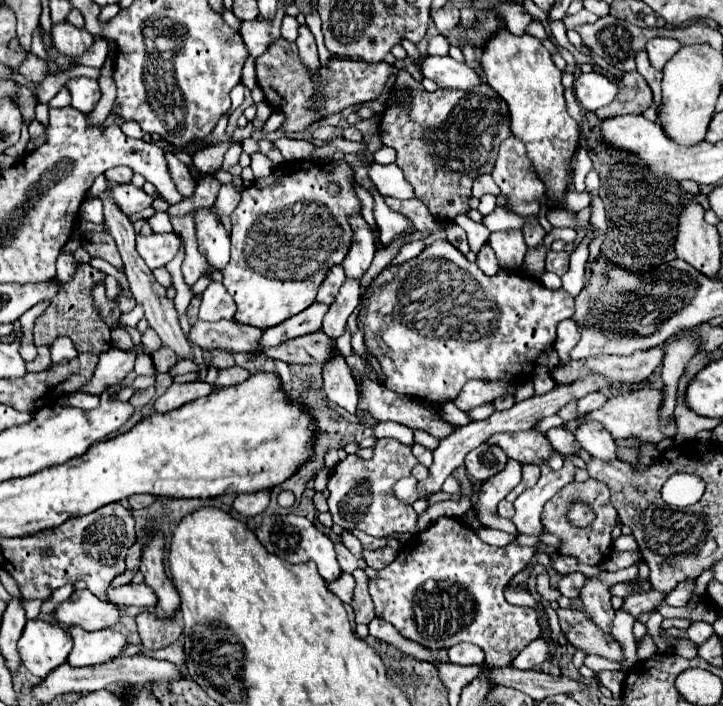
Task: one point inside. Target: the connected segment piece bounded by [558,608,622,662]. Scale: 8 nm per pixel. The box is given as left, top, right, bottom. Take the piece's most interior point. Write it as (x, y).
(580, 631)

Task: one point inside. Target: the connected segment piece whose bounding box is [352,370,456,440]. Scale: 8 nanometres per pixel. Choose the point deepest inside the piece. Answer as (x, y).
(377, 402)

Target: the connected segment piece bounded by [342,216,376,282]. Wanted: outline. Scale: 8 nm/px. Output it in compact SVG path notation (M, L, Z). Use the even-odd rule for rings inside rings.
M354 216L352 224L354 224L354 244L350 246L350 252L348 252L346 260L342 262L342 268L350 280L360 282L360 278L366 274L366 270L372 264L376 246L374 246L372 230L364 218Z

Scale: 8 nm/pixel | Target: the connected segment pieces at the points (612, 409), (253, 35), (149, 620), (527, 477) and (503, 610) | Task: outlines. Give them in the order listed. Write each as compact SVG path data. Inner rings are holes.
M640 388L640 390L632 390L630 394L618 394L618 396L608 398L602 408L592 410L584 416L578 416L578 418L570 420L562 428L574 434L578 430L578 424L594 420L594 422L600 422L614 438L636 438L636 440L642 440L642 442L658 444L662 438L674 438L674 432L676 432L676 426L674 426L672 420L670 420L670 428L666 428L666 432L660 432L658 420L656 420L658 400L660 400L660 390L656 390L656 388Z
M277 4L276 18L268 22L242 22L240 34L244 42L248 44L250 56L260 56L266 52L270 40L277 40L281 36L280 27L282 19L285 16L285 8L282 4Z
M142 612L140 616L136 616L136 624L144 650L166 648L182 634L182 628L176 620L158 620L154 612Z
M522 464L522 482L506 496L506 500L514 502L524 490L532 488L538 482L538 478L540 478L540 468L536 464Z
M440 516L430 528L416 532L412 540L404 544L404 550L392 564L378 572L376 580L370 580L370 596L376 608L376 616L388 620L396 630L424 648L452 648L460 642L478 644L486 652L488 666L508 666L514 656L534 638L538 638L538 614L534 608L512 606L504 598L504 586L514 574L526 568L532 558L532 546L490 546L478 538L478 534L460 518Z

